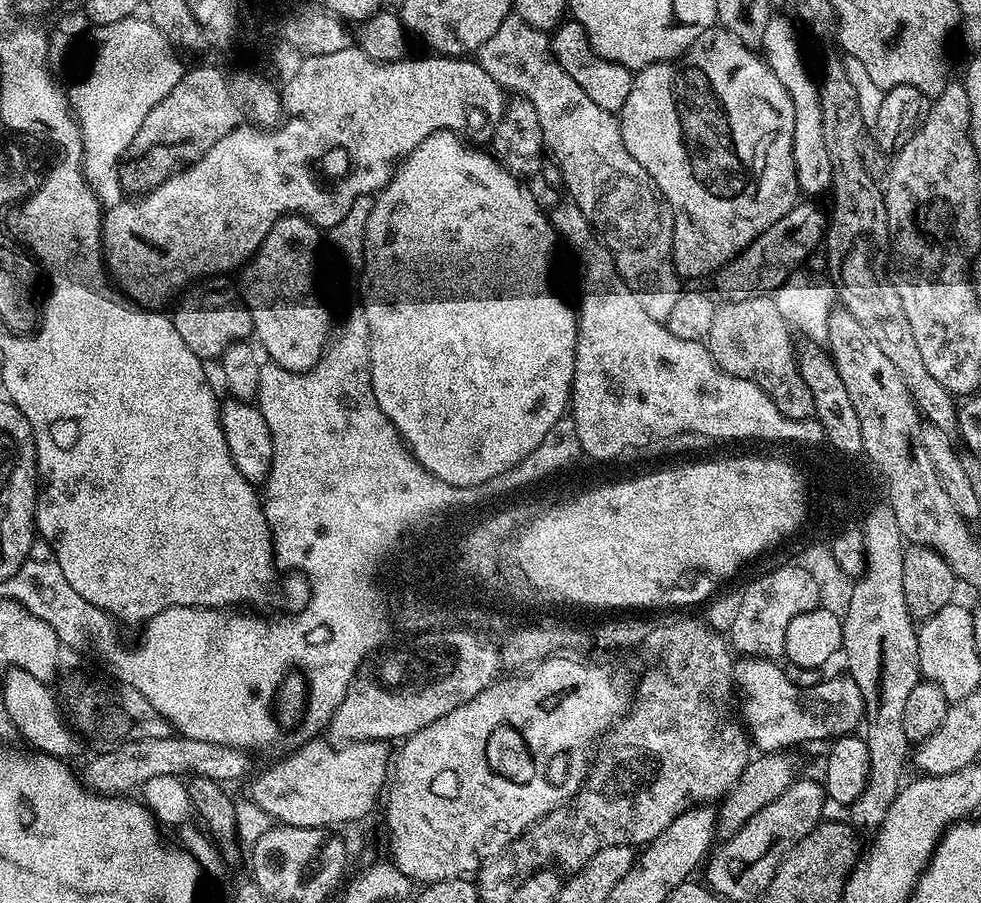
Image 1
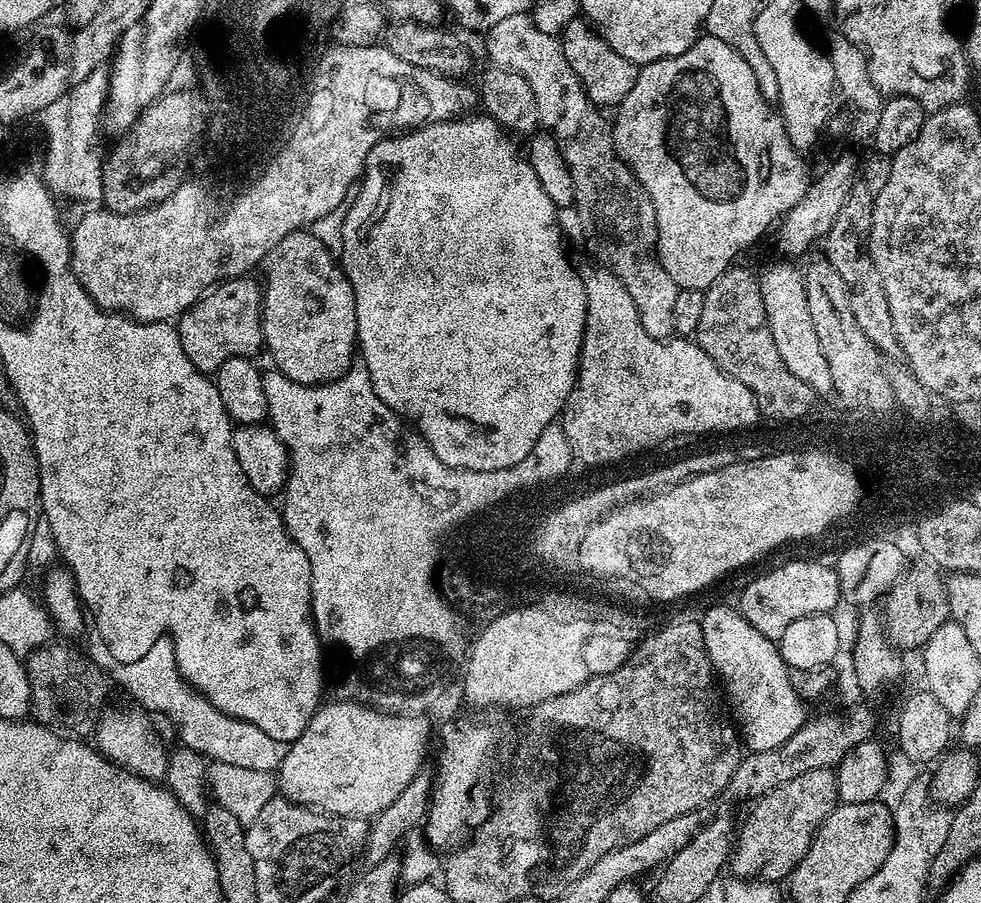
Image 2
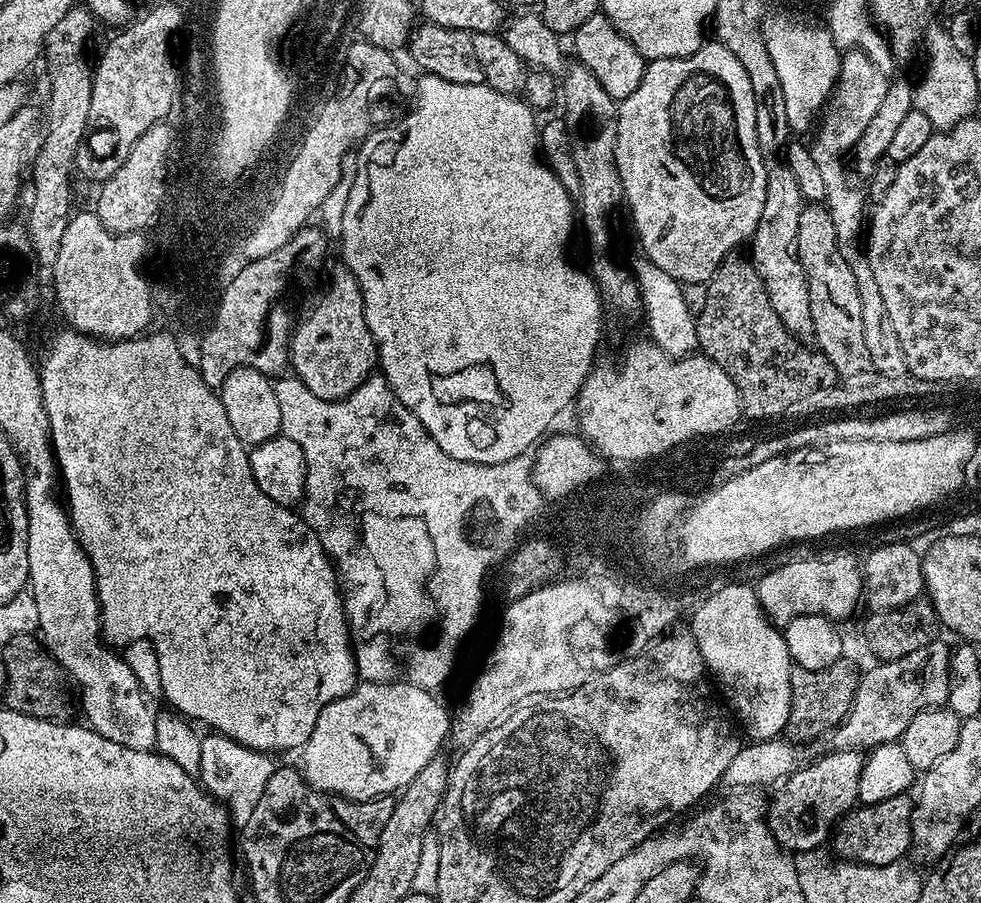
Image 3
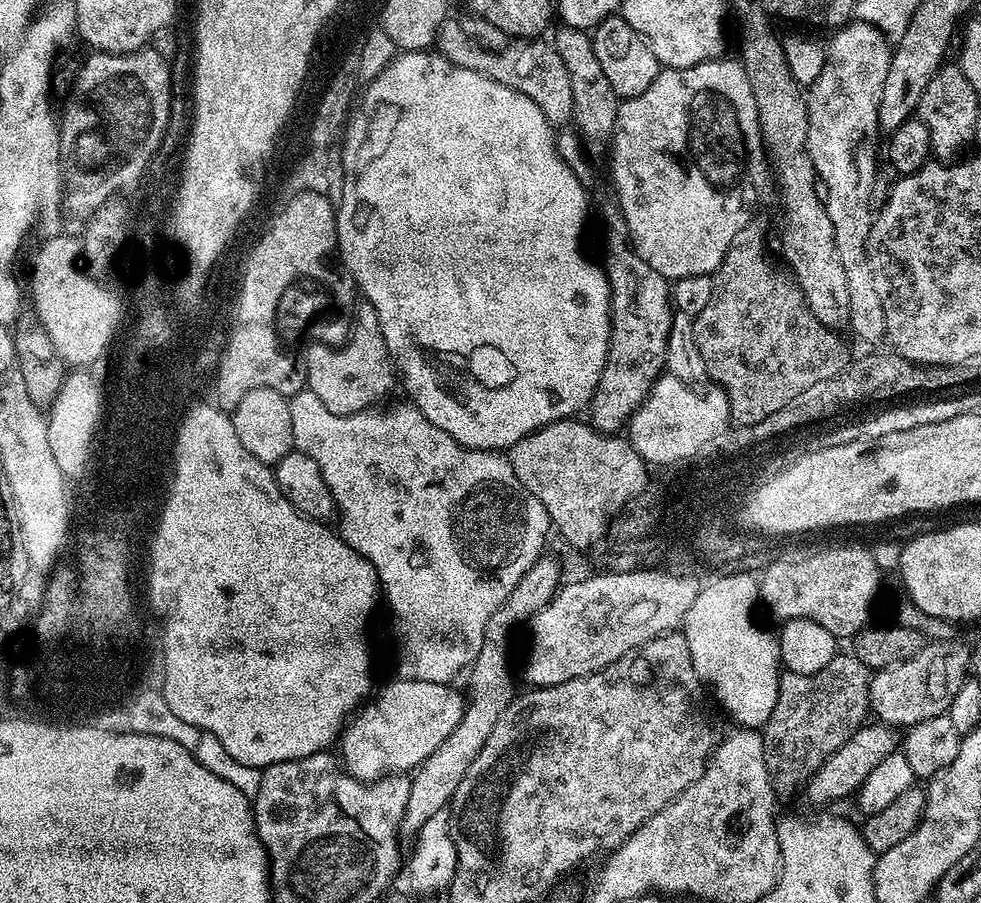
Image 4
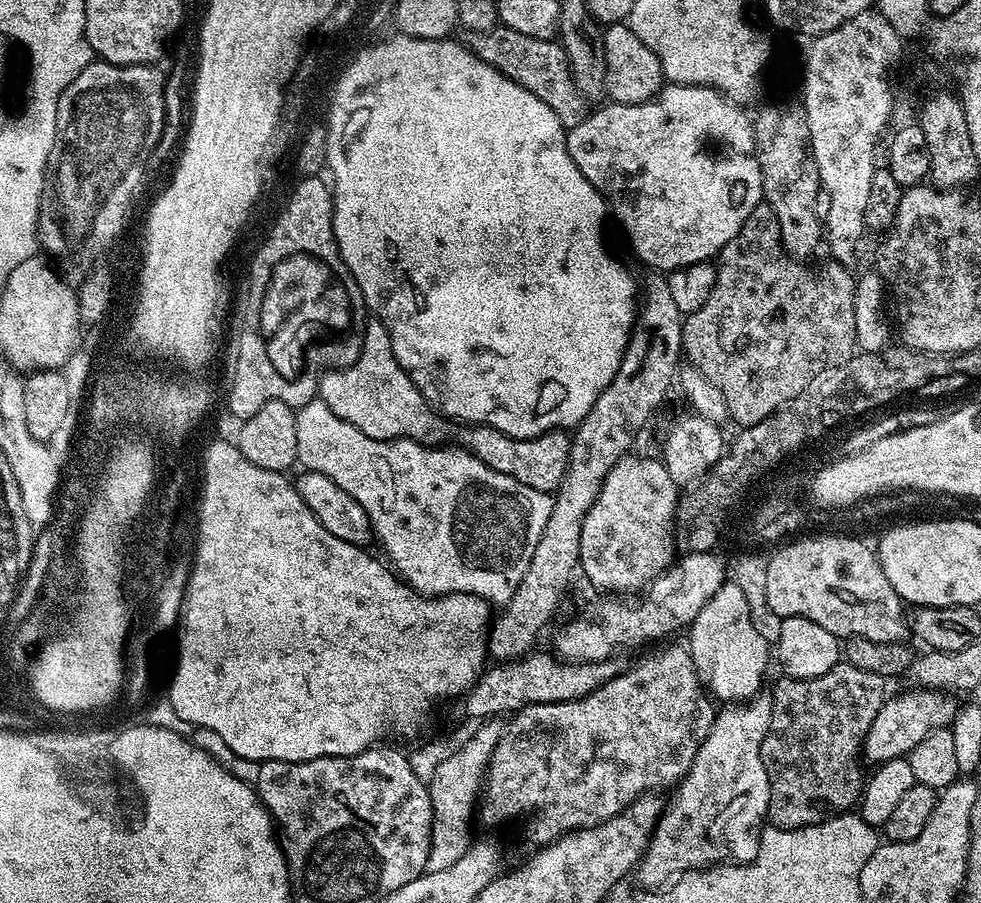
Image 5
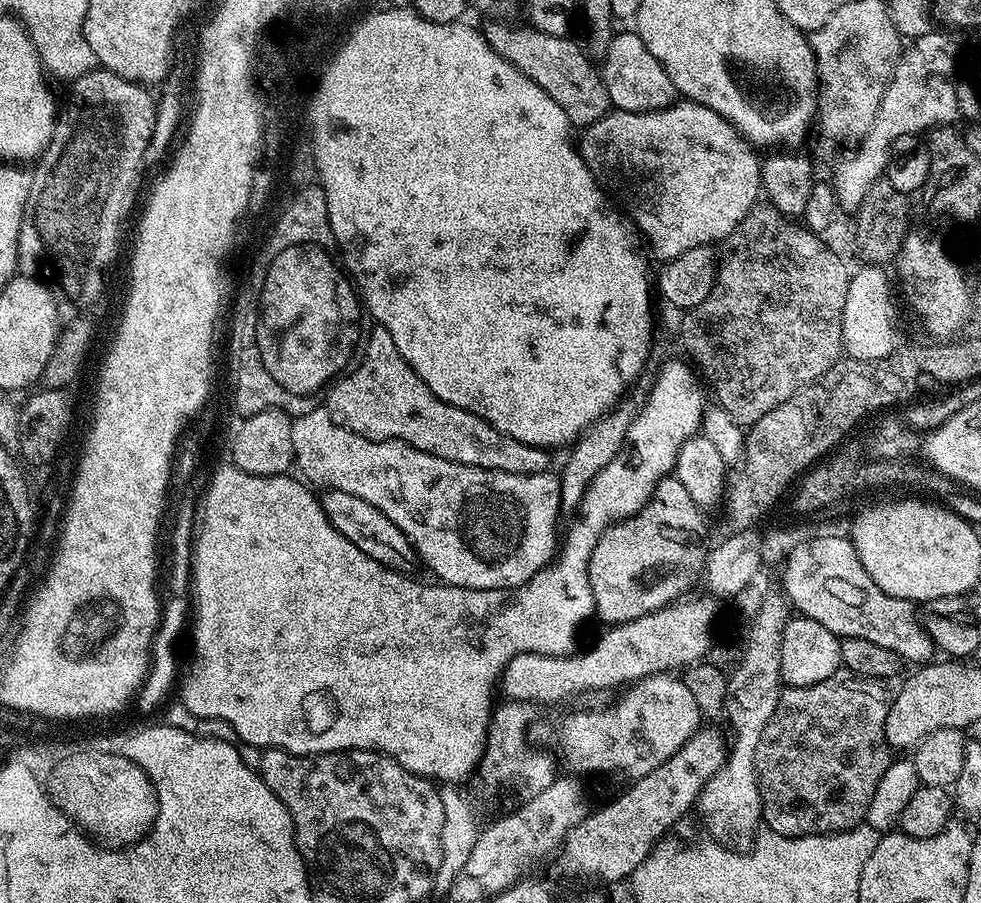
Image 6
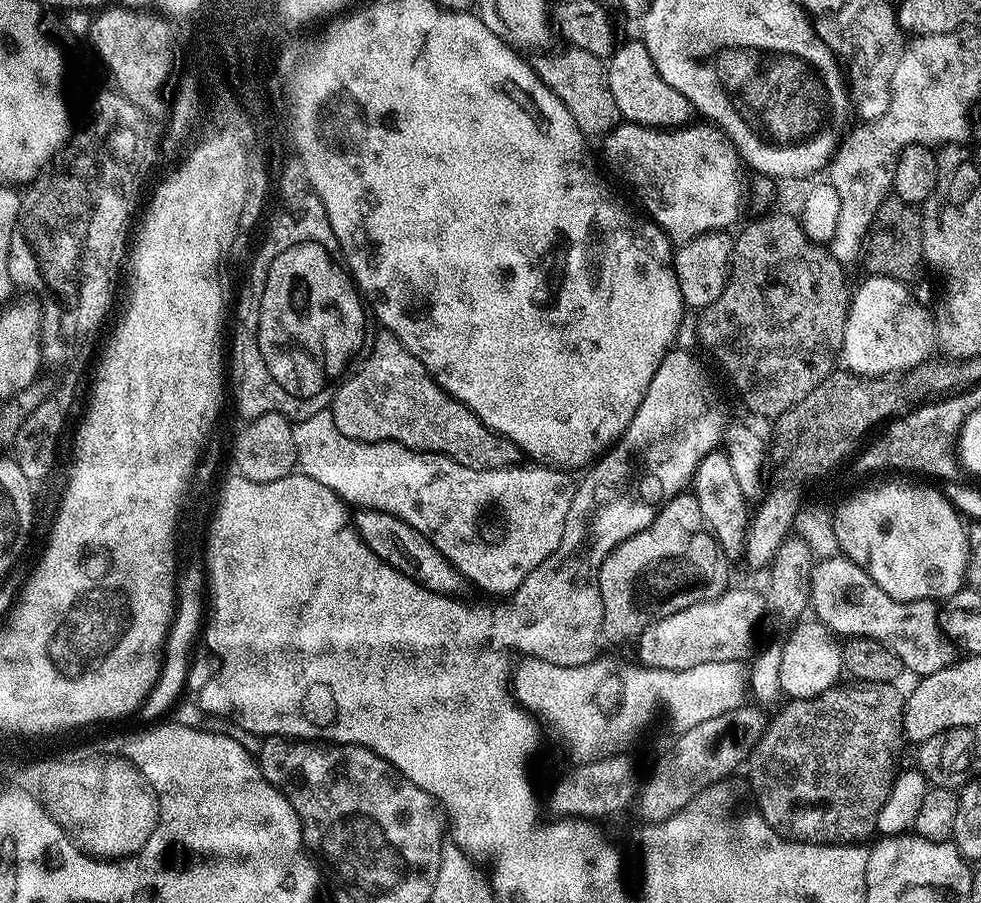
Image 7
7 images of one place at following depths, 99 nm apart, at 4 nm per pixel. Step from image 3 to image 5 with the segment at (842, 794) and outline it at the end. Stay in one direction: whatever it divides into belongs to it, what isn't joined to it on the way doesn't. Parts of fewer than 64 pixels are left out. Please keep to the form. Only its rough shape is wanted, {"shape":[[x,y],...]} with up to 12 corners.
{"shape":[[919,686],[889,695],[864,739],[879,766],[949,727],[958,704]]}

